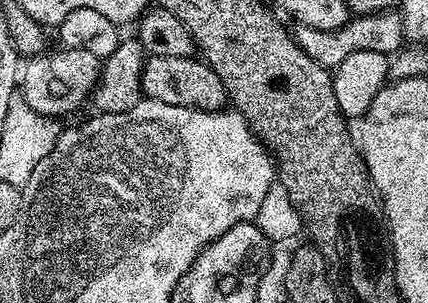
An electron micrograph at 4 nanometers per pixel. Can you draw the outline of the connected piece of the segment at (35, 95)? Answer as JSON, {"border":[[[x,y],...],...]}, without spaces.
{"border":[[[58,48],[52,60],[37,59],[37,64],[19,65],[18,90],[25,104],[41,116],[56,118],[78,109],[89,99],[96,84],[97,63],[89,59],[88,52],[78,48]]]}

